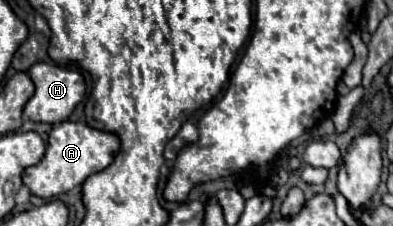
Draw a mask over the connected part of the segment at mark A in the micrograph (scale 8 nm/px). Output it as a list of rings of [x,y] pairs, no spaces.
[[[62,121],[52,127],[50,139],[48,139],[48,149],[46,149],[42,161],[28,167],[22,175],[22,181],[30,189],[32,195],[42,197],[42,199],[52,199],[52,197],[58,197],[58,195],[82,185],[86,181],[86,177],[90,177],[92,173],[106,169],[114,161],[118,151],[120,151],[118,135],[114,135],[110,131],[94,129],[94,127],[90,127],[86,123],[78,123],[78,121]]]

